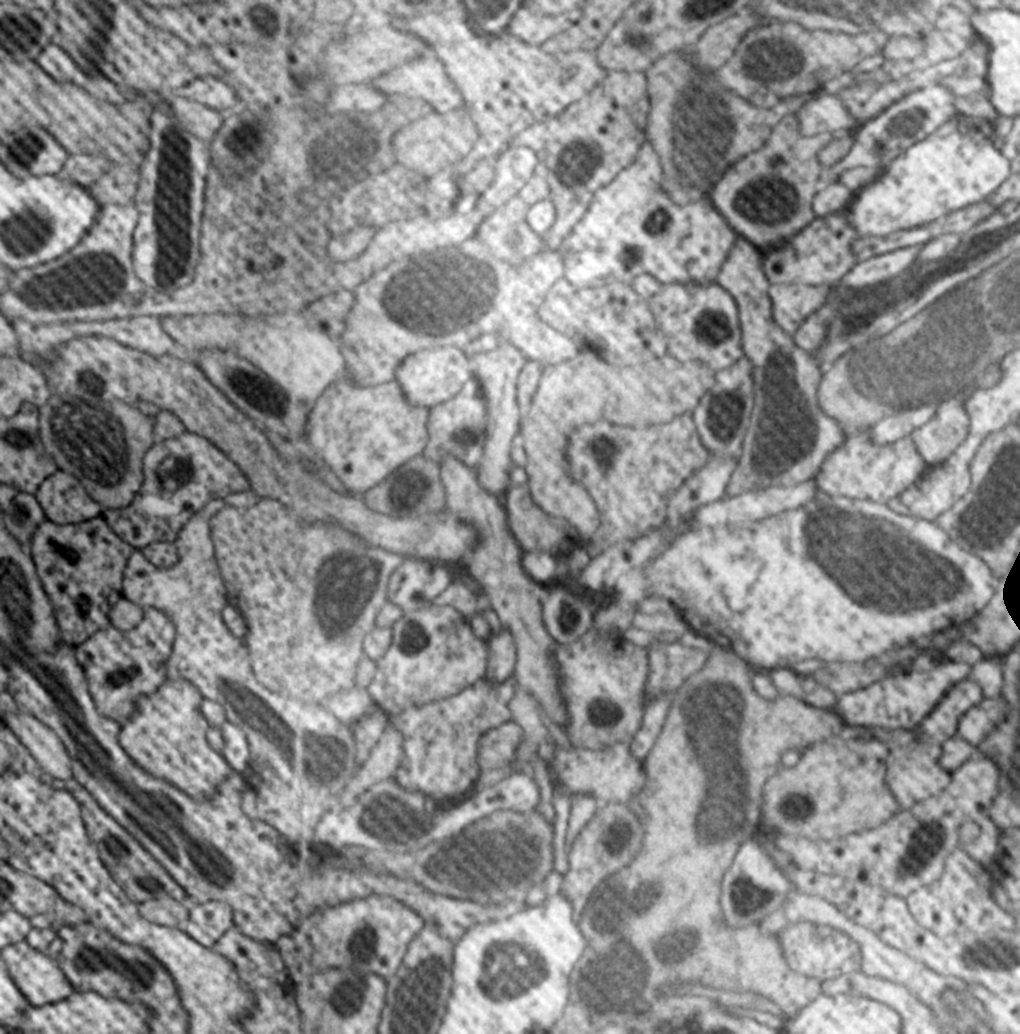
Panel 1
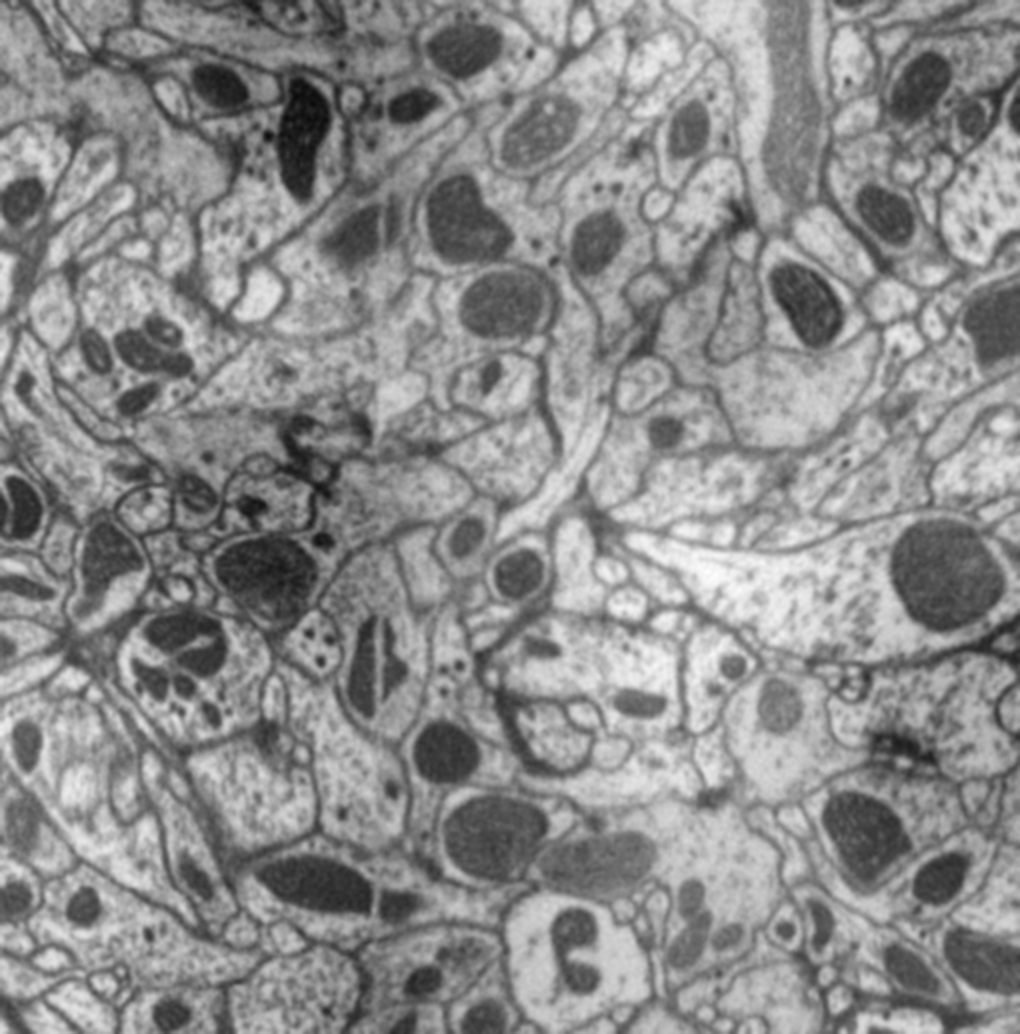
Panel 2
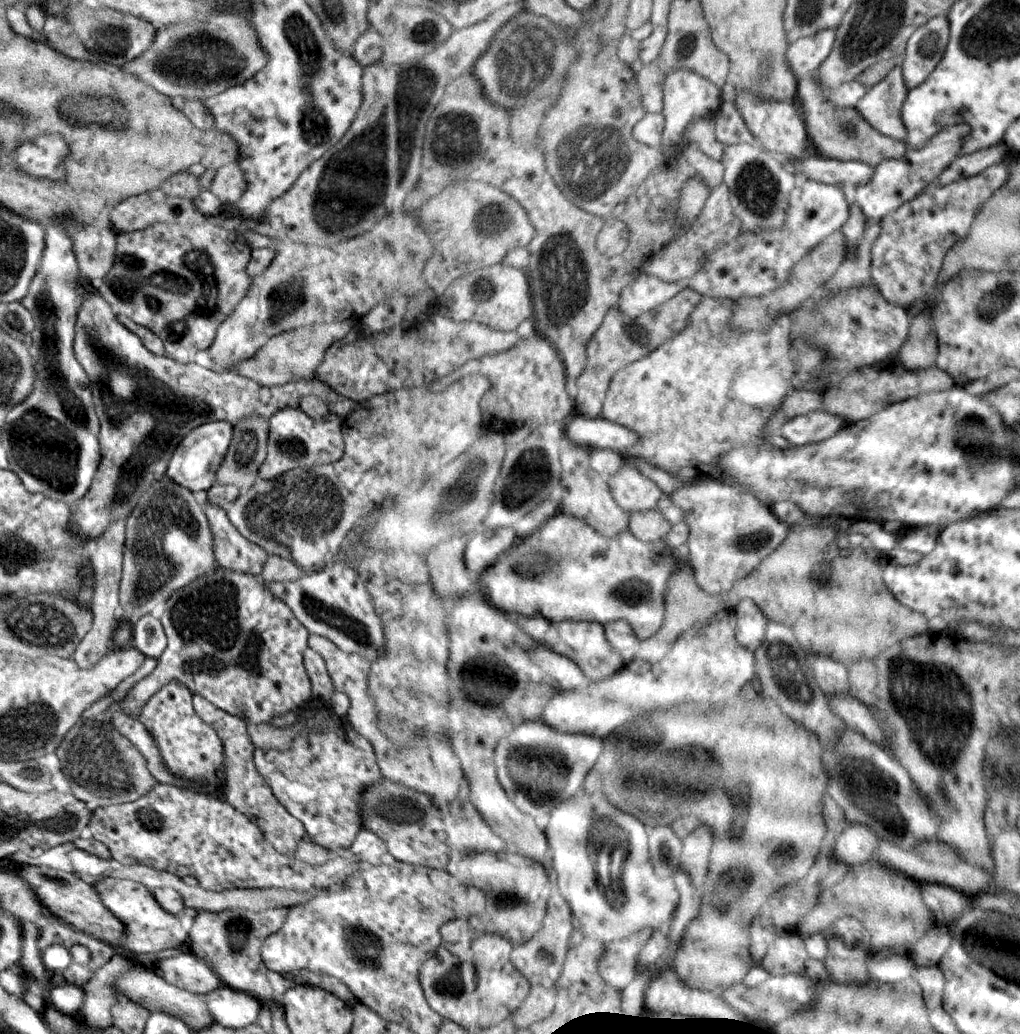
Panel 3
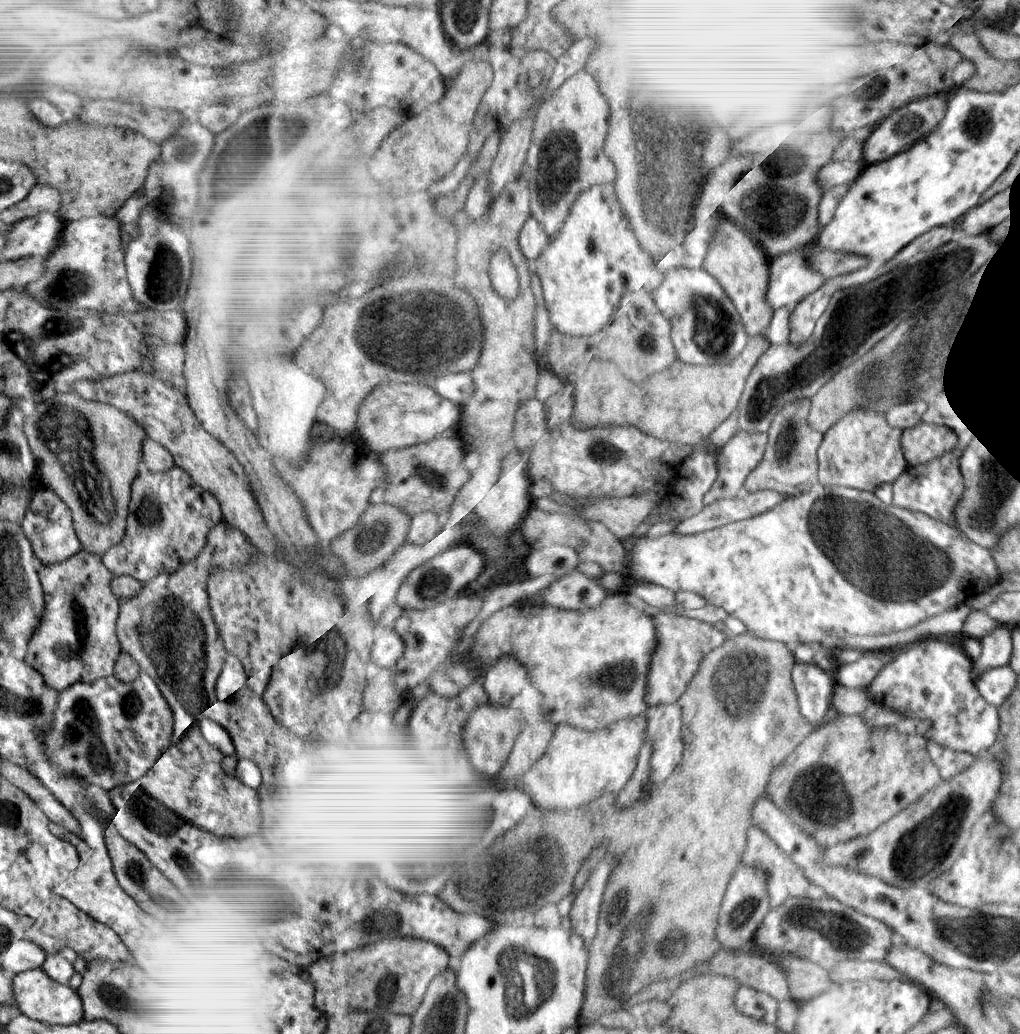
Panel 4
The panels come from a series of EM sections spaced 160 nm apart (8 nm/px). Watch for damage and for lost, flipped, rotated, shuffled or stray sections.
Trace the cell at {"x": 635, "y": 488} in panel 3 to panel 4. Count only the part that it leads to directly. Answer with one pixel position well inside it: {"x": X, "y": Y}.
{"x": 572, "y": 591}

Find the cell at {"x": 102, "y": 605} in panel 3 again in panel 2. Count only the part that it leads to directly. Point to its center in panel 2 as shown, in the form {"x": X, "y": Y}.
{"x": 55, "y": 554}

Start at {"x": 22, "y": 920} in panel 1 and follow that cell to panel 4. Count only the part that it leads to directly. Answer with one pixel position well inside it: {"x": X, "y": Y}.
{"x": 17, "y": 957}

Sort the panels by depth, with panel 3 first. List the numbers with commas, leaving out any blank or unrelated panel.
3, 2, 4, 1

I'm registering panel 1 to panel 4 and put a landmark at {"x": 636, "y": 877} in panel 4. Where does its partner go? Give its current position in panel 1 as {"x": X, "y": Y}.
{"x": 619, "y": 875}

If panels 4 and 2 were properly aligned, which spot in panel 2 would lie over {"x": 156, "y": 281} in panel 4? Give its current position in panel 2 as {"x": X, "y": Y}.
{"x": 259, "y": 287}

